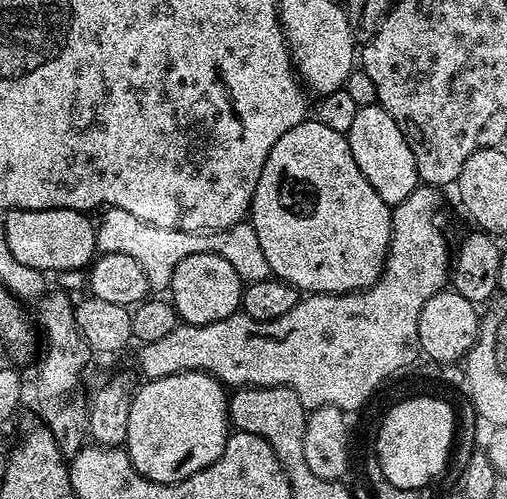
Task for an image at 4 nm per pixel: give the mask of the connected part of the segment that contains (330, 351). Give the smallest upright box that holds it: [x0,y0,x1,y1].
[137,185,451,413]

